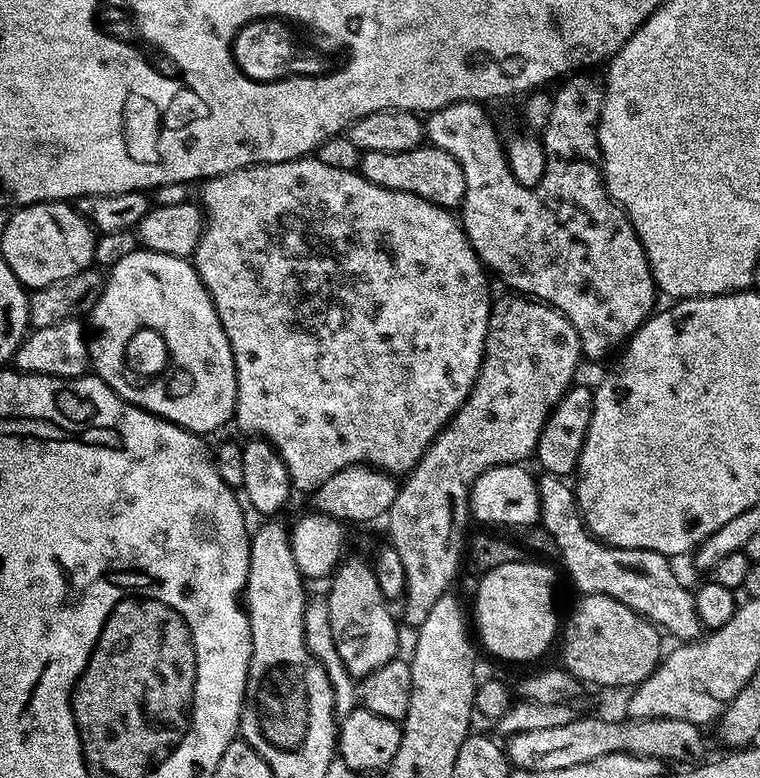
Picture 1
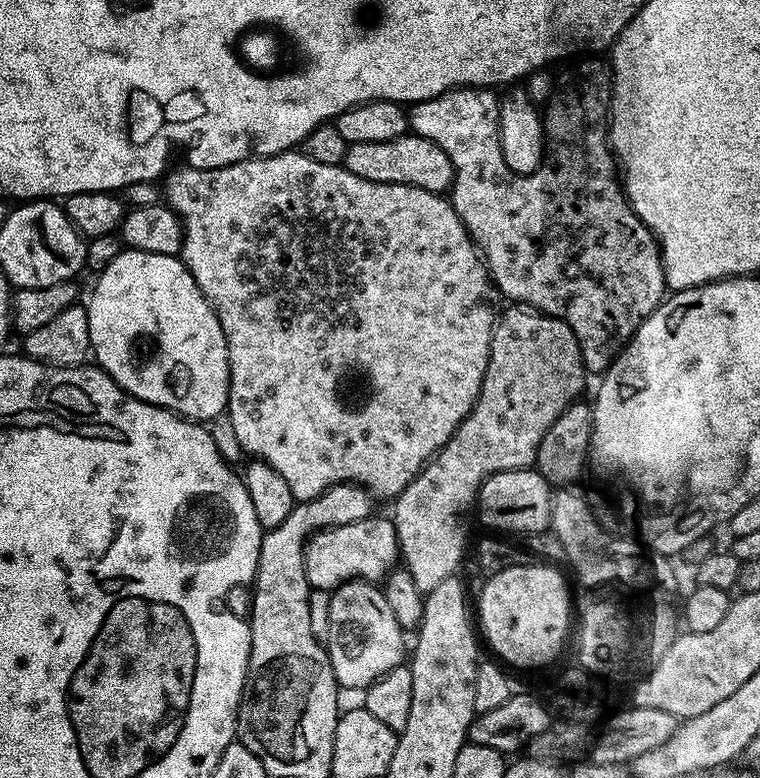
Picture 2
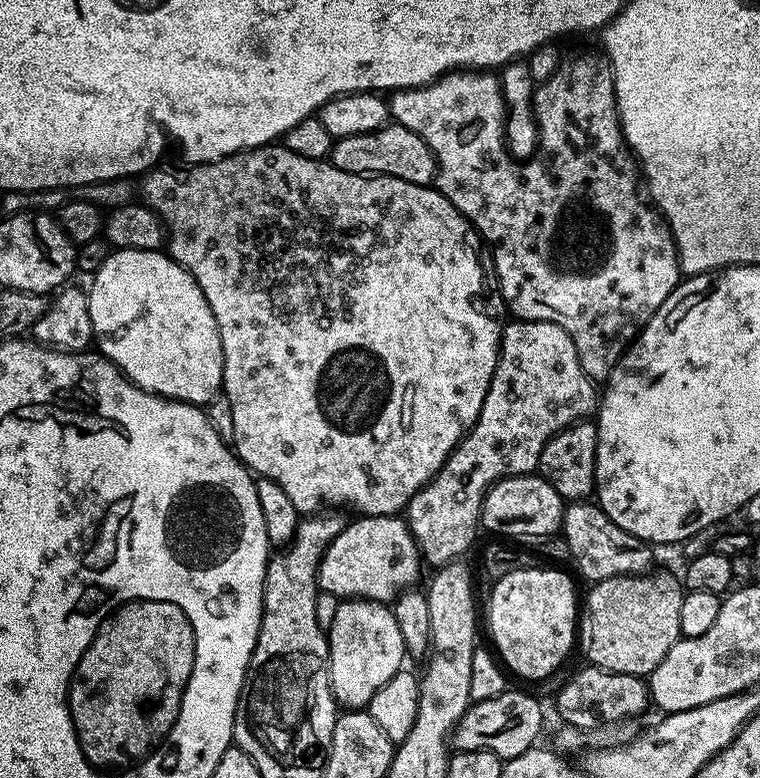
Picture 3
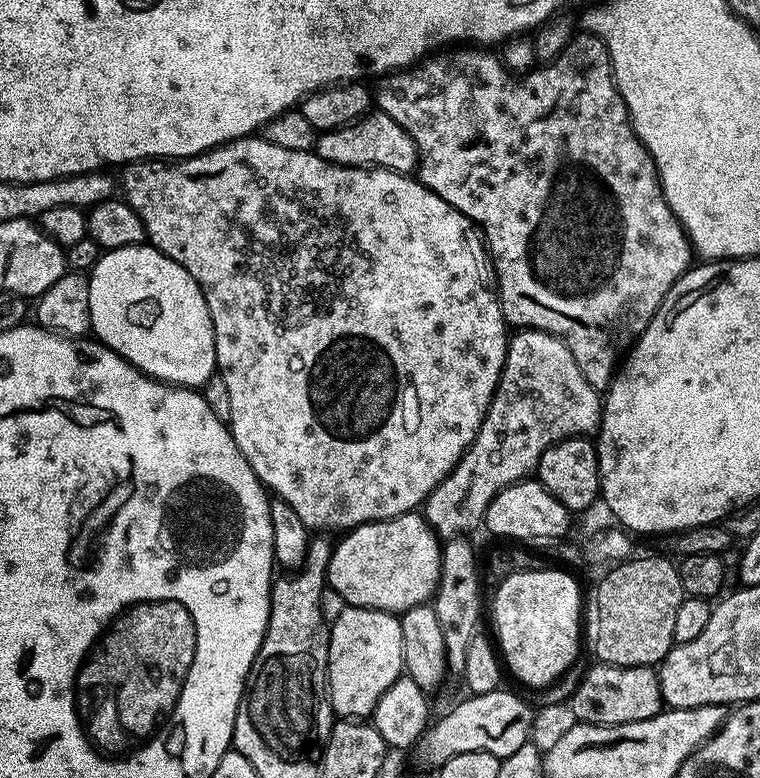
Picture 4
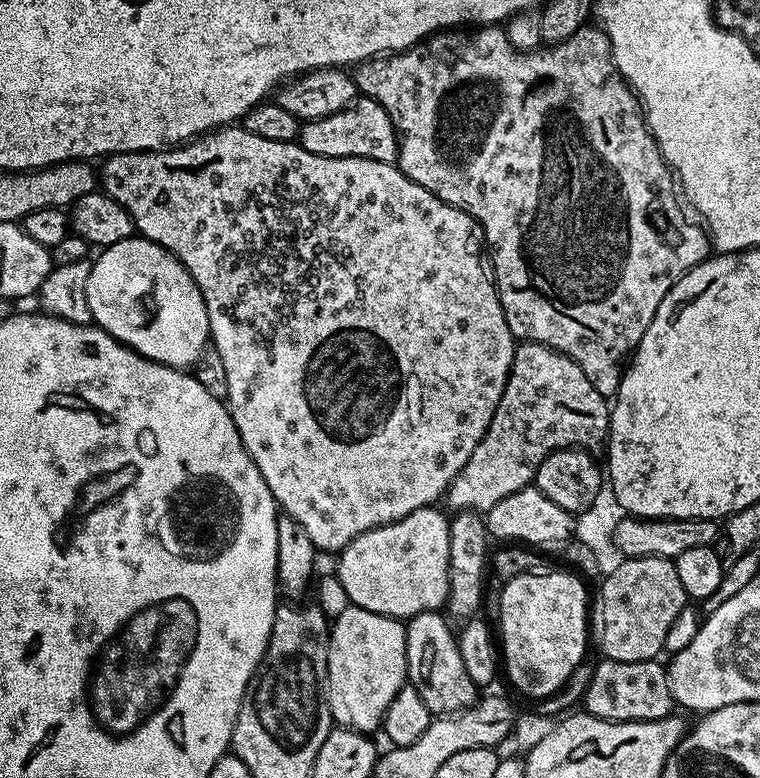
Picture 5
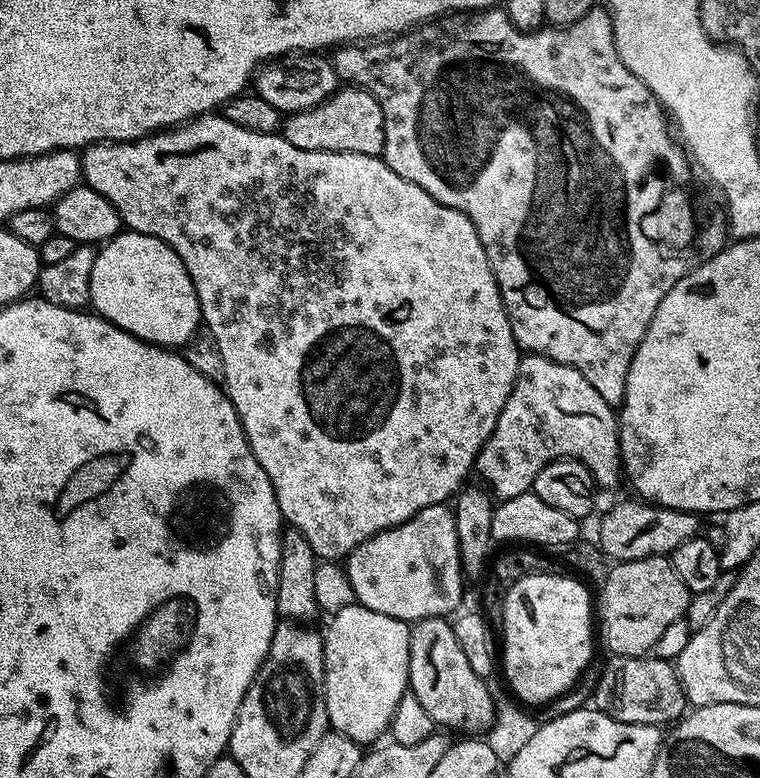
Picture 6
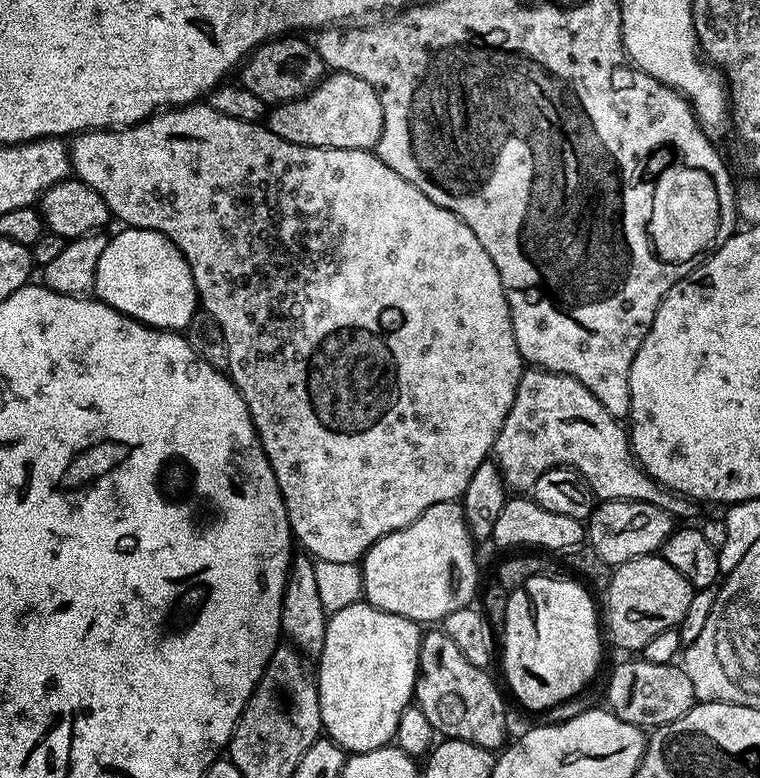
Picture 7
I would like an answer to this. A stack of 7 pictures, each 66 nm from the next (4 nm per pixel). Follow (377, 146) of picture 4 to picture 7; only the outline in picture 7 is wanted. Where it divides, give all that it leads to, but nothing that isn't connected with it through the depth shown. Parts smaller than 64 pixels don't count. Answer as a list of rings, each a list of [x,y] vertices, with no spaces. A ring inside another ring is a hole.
[[[329,71],[316,87],[309,90],[301,100],[290,104],[275,105],[267,113],[266,127],[291,144],[314,146],[315,148],[337,148],[338,150],[372,150],[382,134],[382,102],[370,82],[354,78],[354,74]]]

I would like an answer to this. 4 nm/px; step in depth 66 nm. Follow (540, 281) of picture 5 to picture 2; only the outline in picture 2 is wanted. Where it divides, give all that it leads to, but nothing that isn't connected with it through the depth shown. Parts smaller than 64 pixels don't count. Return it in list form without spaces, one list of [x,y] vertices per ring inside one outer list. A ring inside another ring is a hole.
[[[588,60],[580,64],[572,72],[568,81],[559,85],[558,91],[552,97],[543,113],[544,134],[546,137],[546,151],[544,161],[534,170],[534,174],[520,176],[510,166],[506,166],[506,158],[502,158],[502,146],[498,138],[498,118],[500,117],[500,101],[495,91],[487,88],[451,88],[441,96],[435,96],[429,100],[423,100],[411,105],[408,112],[408,122],[411,131],[422,138],[430,138],[442,150],[446,150],[446,158],[455,166],[456,173],[452,179],[450,199],[458,218],[466,226],[466,230],[472,235],[472,239],[479,251],[482,253],[483,263],[488,269],[492,283],[496,285],[501,297],[509,296],[509,301],[519,302],[529,309],[544,313],[545,316],[557,316],[564,320],[574,330],[574,338],[580,347],[580,357],[585,369],[589,373],[603,374],[609,366],[616,361],[617,356],[624,345],[631,340],[632,335],[650,318],[652,311],[660,305],[666,296],[666,285],[664,282],[664,261],[660,254],[660,246],[651,230],[638,218],[636,211],[629,204],[624,194],[621,177],[618,175],[618,164],[614,159],[612,145],[610,143],[610,101],[612,98],[612,78],[607,63],[600,60]]]

